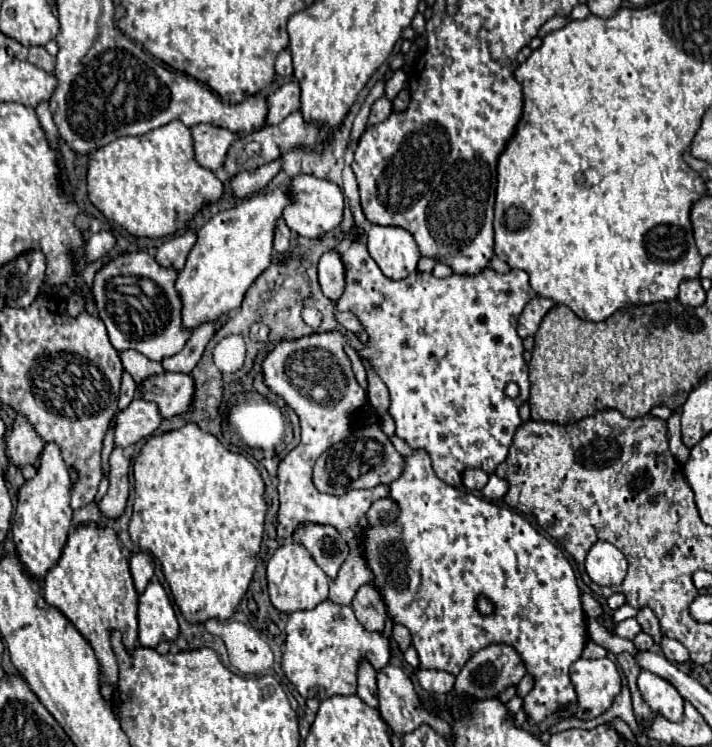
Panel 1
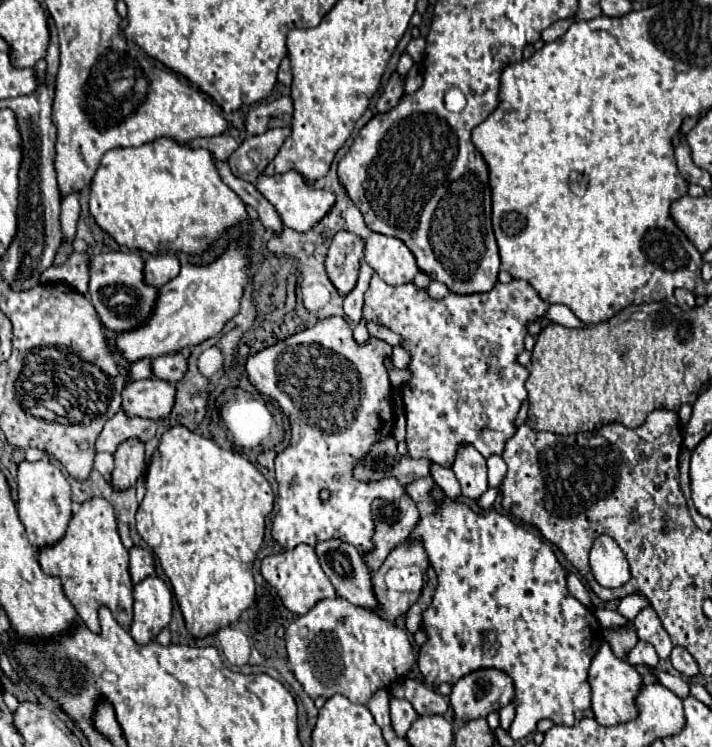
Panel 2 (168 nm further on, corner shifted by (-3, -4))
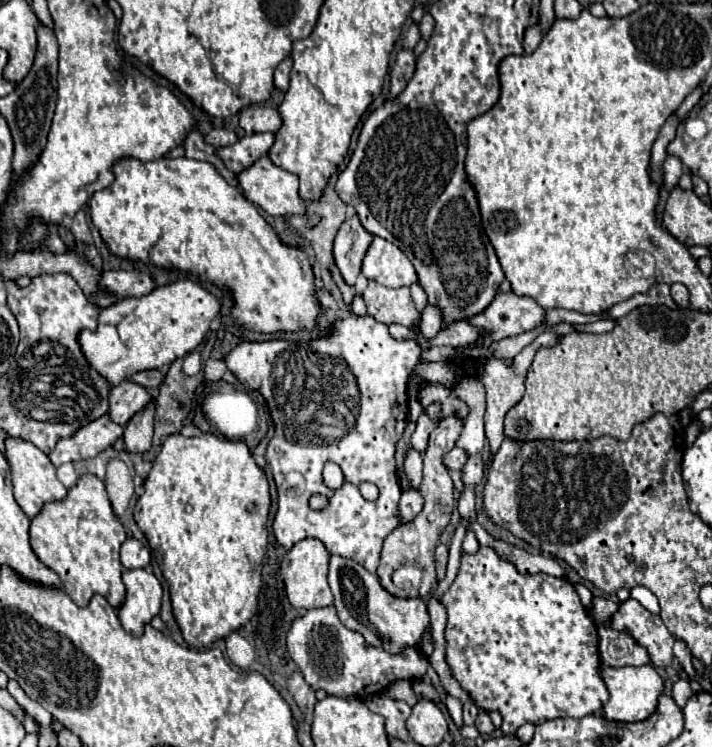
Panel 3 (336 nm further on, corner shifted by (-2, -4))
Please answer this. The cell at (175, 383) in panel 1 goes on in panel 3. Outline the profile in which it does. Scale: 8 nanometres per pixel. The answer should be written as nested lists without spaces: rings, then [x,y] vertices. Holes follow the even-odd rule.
[[[123,380],[111,388],[109,396],[109,416],[117,424],[125,426],[133,414],[141,412],[147,404],[153,402],[153,394],[133,380]]]

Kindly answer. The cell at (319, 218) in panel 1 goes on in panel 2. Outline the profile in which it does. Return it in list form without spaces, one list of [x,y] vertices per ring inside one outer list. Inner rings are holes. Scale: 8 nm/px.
[[[290,170],[286,174],[276,174],[276,176],[268,176],[268,174],[260,174],[258,182],[256,182],[256,190],[276,208],[276,212],[280,214],[280,220],[286,228],[292,228],[296,232],[306,232],[310,230],[316,222],[320,222],[326,212],[332,208],[334,204],[334,194],[326,192],[326,190],[316,190],[310,184],[306,184],[306,180]]]

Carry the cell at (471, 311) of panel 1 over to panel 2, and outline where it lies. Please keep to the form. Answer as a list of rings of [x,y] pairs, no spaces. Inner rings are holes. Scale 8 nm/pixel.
[[[372,276],[370,280],[370,288],[368,292],[364,294],[364,320],[378,320],[382,326],[388,326],[390,330],[398,332],[402,336],[402,348],[408,350],[412,354],[412,362],[410,362],[410,372],[412,372],[412,380],[402,388],[402,394],[404,394],[404,404],[406,404],[406,422],[408,422],[408,434],[406,434],[406,446],[408,446],[408,454],[412,458],[428,458],[444,468],[450,468],[454,464],[454,458],[456,458],[456,452],[462,444],[470,442],[476,446],[476,450],[482,454],[482,456],[492,456],[492,454],[502,454],[502,448],[506,444],[506,440],[516,432],[516,426],[512,424],[522,402],[526,400],[528,392],[524,388],[524,382],[528,378],[528,370],[524,366],[520,366],[516,362],[516,356],[524,350],[524,336],[528,334],[528,324],[532,320],[540,320],[544,316],[544,312],[548,310],[548,302],[544,302],[538,292],[524,280],[512,280],[510,284],[496,284],[490,292],[484,292],[484,294],[468,294],[468,296],[458,296],[458,294],[448,294],[444,300],[432,300],[428,296],[428,292],[424,290],[418,290],[414,284],[400,284],[400,286],[390,286],[386,284],[380,276]]]

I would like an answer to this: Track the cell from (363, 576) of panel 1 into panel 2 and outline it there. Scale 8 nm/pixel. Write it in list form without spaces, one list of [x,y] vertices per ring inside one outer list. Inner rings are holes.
[[[404,494],[400,500],[394,502],[374,500],[372,514],[376,520],[376,534],[374,534],[376,548],[372,554],[364,556],[364,562],[370,570],[378,570],[384,558],[390,554],[390,550],[410,536],[412,528],[420,520],[420,514],[416,502],[408,494]]]

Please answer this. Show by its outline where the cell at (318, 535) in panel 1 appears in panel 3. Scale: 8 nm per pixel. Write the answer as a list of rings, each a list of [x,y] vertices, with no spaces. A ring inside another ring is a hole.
[[[331,556],[329,560],[329,586],[335,596],[335,610],[339,620],[365,636],[369,644],[387,648],[389,652],[401,652],[405,646],[419,648],[421,634],[431,630],[427,606],[421,598],[415,600],[401,600],[385,592],[375,574],[367,572],[355,560],[343,556]]]

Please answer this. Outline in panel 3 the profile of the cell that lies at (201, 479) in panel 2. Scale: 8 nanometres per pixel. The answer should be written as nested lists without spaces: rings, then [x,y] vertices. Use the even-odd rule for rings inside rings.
[[[211,432],[193,438],[171,434],[163,442],[143,486],[145,492],[133,508],[133,518],[169,584],[173,614],[185,642],[193,648],[205,648],[241,628],[257,610],[261,558],[267,550],[267,516],[271,506],[267,476],[243,442],[225,440]]]

